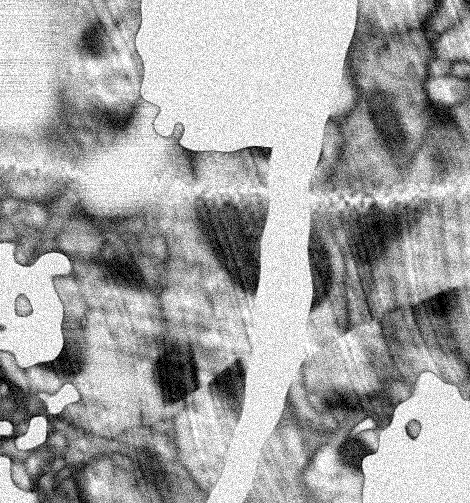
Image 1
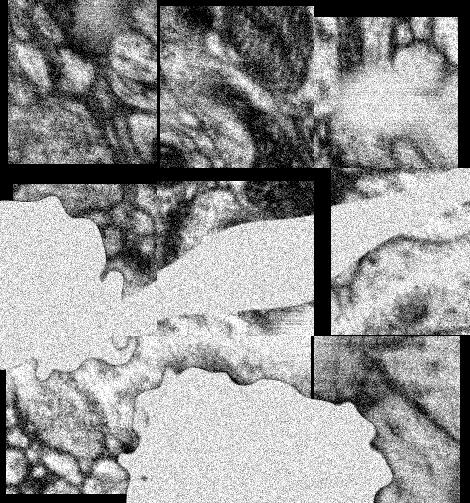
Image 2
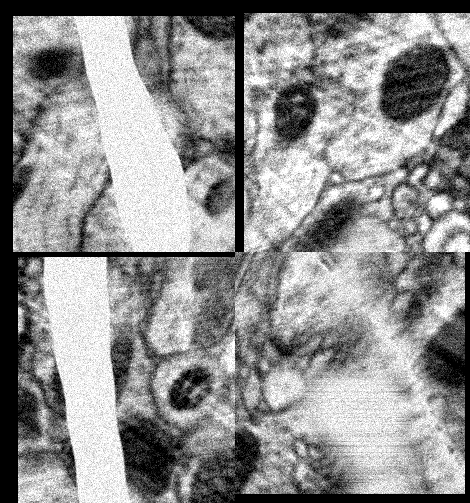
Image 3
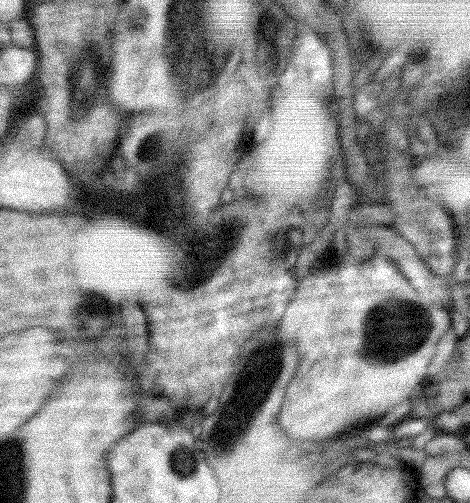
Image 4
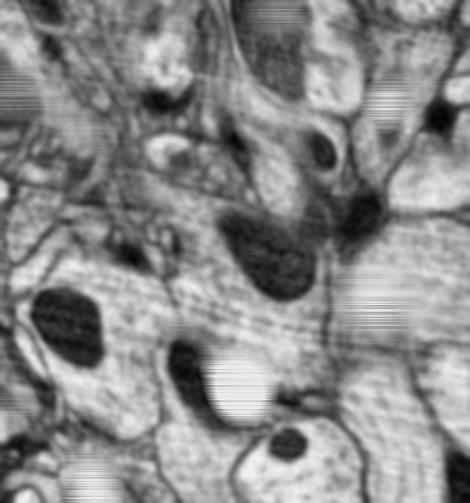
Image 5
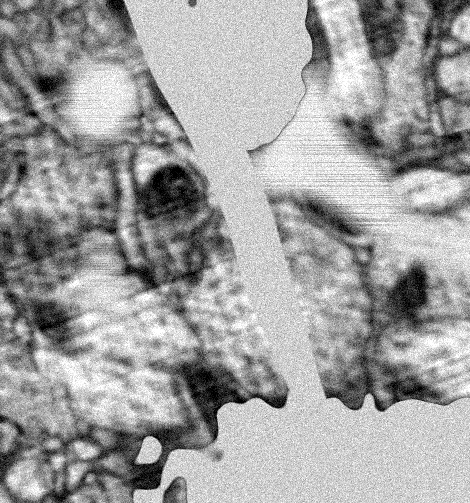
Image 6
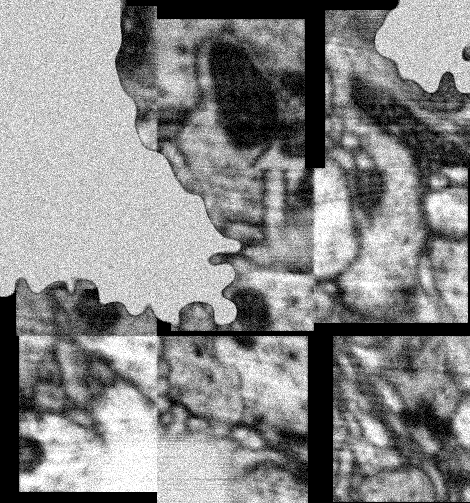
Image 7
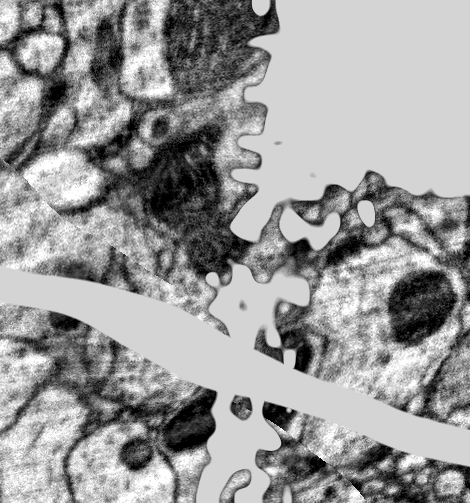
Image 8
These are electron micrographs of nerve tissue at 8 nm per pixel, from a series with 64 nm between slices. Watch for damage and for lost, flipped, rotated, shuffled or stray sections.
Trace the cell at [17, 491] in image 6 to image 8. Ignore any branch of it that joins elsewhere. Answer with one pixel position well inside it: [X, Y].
[450, 484]

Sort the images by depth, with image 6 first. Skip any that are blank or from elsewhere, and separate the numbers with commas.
6, 7, 2, 8, 4, 5, 1, 3

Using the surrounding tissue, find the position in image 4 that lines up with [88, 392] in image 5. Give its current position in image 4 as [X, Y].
[377, 389]

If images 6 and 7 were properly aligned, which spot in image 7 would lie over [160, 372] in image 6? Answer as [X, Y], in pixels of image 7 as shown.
[186, 55]

